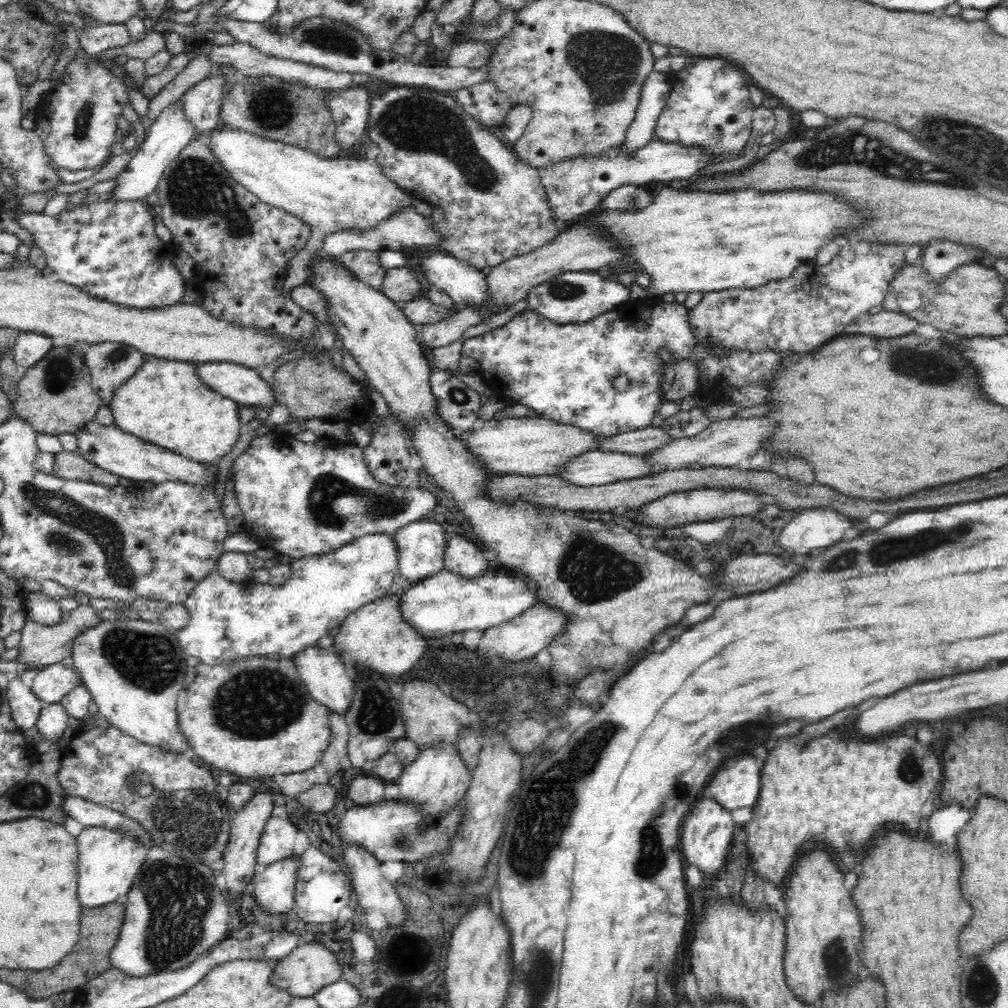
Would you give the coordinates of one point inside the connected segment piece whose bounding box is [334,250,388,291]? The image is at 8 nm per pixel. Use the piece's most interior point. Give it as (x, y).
(364, 265)

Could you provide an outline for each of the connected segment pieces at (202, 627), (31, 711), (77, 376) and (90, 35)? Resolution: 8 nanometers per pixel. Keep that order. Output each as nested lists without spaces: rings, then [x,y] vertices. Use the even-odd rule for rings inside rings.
[[[367,534],[357,538],[352,543],[333,549],[331,553],[312,555],[296,559],[290,565],[291,575],[279,586],[259,583],[254,586],[254,592],[242,588],[242,583],[233,583],[220,576],[218,571],[212,571],[206,578],[197,582],[185,602],[190,613],[185,627],[177,631],[179,643],[184,653],[202,660],[208,666],[218,666],[221,663],[234,662],[236,659],[254,657],[279,657],[291,659],[308,649],[312,644],[329,634],[334,626],[352,612],[356,612],[368,602],[389,595],[401,596],[411,589],[414,583],[406,580],[398,570],[395,539],[390,534]]]
[[[14,679],[9,681],[7,699],[16,727],[23,733],[33,730],[42,706],[39,698],[20,679]]]
[[[74,345],[50,346],[50,350],[19,378],[13,410],[16,416],[30,422],[36,433],[53,436],[72,433],[83,424],[96,420],[98,411],[105,405],[92,389],[84,359]]]
[[[91,23],[79,36],[81,49],[88,57],[93,57],[108,48],[124,46],[130,40],[130,34],[124,24]]]

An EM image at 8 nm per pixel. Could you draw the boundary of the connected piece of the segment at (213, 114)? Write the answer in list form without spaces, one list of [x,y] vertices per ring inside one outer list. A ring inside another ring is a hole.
[[[206,77],[176,100],[176,105],[184,111],[184,119],[194,127],[193,140],[210,134],[220,122],[222,84],[224,81],[219,77]]]

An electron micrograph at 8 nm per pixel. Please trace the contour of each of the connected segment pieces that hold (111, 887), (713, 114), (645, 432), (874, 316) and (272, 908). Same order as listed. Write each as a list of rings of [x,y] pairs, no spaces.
[[[86,826],[77,836],[78,898],[85,909],[101,909],[110,902],[125,900],[139,870],[148,858],[149,848],[137,838],[101,826]]]
[[[726,59],[700,60],[682,70],[669,73],[669,99],[660,113],[654,139],[679,142],[689,148],[702,148],[709,156],[720,154],[724,160],[740,156],[750,138],[752,116],[757,107],[750,100],[746,82]]]
[[[649,425],[639,430],[610,436],[603,441],[596,451],[644,455],[646,452],[658,450],[670,442],[673,442],[673,439],[661,427],[652,428]]]
[[[883,309],[858,317],[843,329],[846,335],[866,335],[880,338],[894,338],[910,334],[916,326],[916,319],[896,311]]]
[[[293,852],[291,857],[259,868],[256,872],[253,878],[256,883],[254,899],[269,916],[286,914],[293,909],[298,869],[300,856]]]

